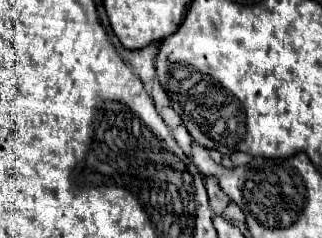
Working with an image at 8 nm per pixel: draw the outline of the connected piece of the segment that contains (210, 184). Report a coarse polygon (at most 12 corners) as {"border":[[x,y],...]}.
{"border":[[205,178],[209,204],[221,214],[231,202],[217,184],[217,178]]}

